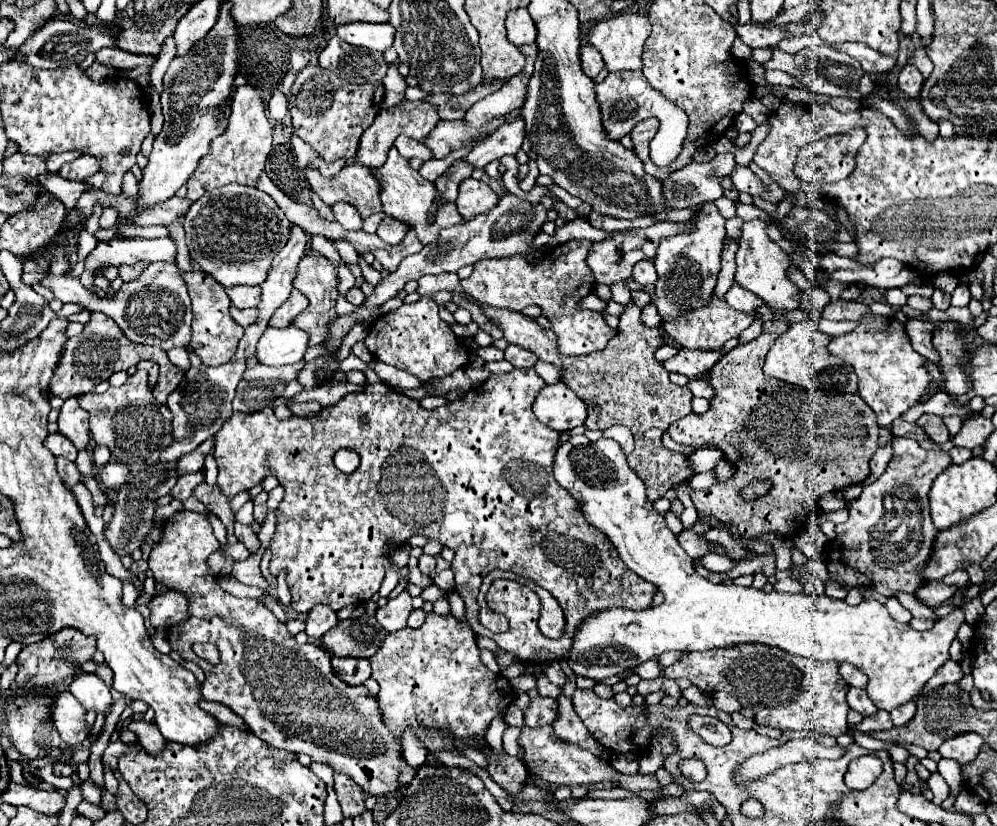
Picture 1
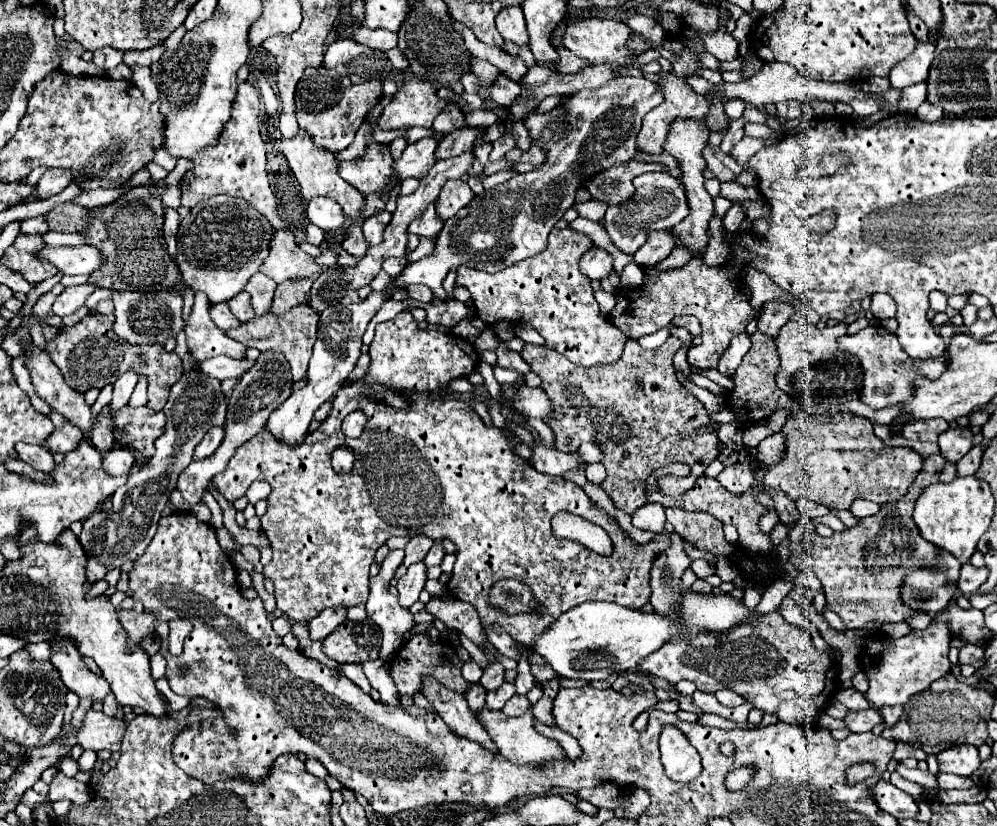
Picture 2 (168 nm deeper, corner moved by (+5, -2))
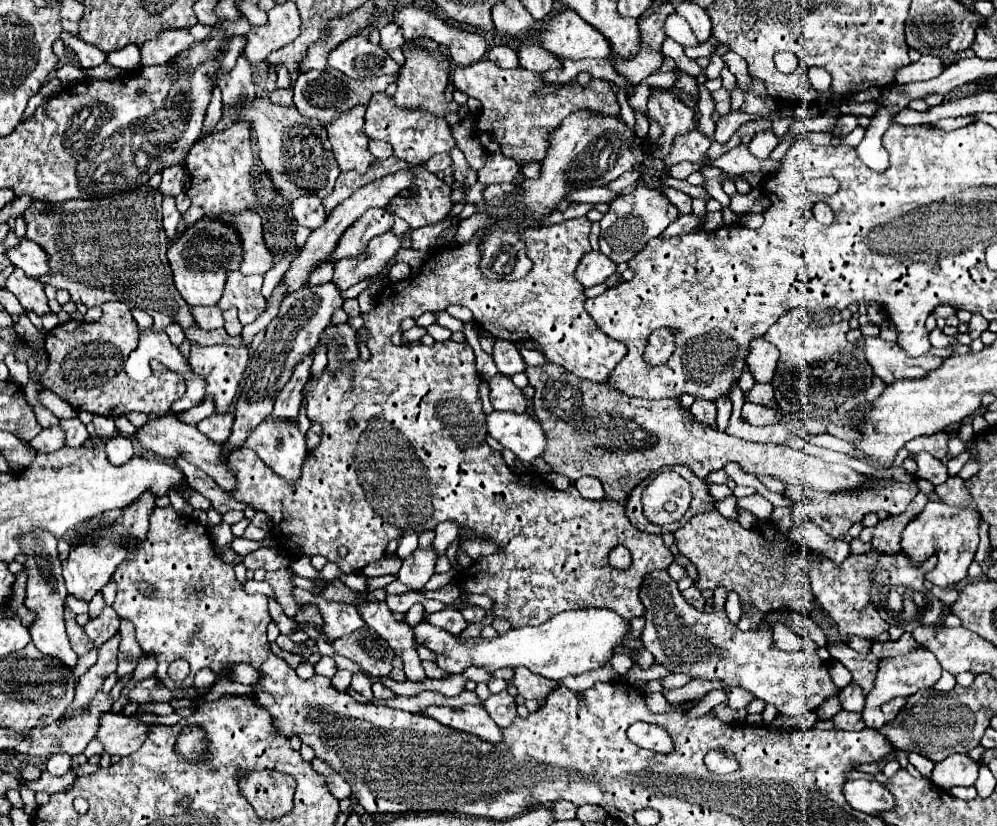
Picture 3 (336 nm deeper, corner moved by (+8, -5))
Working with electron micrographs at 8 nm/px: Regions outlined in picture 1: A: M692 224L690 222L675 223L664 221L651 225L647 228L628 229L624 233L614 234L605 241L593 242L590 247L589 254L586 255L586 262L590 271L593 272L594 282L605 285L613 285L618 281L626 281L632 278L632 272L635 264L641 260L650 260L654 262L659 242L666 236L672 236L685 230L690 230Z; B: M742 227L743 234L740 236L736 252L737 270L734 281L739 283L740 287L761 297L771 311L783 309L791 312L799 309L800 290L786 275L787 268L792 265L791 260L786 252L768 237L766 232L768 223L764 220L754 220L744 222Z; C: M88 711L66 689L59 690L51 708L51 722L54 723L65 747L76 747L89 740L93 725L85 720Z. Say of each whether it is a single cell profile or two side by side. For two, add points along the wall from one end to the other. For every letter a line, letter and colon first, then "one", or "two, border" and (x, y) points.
A: one
B: one
C: one

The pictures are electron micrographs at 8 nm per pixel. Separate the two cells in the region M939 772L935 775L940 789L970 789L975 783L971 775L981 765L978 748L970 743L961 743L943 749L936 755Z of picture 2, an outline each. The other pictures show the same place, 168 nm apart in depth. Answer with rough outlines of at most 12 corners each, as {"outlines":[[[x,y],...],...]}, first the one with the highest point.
{"outlines":[[[961,743],[936,755],[939,772],[971,777],[978,748]],[[938,772],[940,789],[970,789],[971,777]]]}

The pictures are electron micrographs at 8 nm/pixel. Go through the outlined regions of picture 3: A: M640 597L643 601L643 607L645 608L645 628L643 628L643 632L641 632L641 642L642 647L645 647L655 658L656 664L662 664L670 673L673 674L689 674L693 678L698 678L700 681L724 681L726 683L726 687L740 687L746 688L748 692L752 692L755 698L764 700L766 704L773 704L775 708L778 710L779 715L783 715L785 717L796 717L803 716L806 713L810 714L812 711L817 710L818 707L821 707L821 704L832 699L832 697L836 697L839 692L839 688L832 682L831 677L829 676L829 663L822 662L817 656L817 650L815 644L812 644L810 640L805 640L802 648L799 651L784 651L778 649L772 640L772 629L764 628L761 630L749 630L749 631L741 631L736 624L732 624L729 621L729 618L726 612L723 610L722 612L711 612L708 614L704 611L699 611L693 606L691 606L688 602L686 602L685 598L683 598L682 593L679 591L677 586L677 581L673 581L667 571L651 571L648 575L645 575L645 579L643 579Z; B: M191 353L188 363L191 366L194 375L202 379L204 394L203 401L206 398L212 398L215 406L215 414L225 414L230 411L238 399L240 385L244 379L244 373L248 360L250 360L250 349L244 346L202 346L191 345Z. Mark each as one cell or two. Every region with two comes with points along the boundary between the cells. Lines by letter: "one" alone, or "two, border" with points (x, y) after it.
A: one
B: one

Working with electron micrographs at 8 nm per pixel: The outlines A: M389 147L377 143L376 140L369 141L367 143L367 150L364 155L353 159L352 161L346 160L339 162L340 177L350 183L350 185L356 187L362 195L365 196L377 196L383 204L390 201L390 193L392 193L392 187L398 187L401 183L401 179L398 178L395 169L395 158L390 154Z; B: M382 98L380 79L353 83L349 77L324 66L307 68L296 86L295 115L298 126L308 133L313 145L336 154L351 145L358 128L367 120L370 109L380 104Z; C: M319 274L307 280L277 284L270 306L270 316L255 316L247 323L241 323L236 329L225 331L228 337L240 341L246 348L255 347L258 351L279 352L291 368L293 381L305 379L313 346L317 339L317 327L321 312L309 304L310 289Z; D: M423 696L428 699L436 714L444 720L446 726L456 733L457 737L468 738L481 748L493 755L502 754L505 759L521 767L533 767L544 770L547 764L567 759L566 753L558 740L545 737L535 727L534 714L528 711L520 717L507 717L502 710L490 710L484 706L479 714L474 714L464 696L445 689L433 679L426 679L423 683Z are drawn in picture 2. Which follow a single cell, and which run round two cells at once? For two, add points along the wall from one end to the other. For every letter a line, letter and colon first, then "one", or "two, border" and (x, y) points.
A: one
B: one
C: two, border (308, 302), (300, 303), (278, 316), (270, 316)
D: two, border (477, 714), (476, 718), (491, 737), (499, 753)

